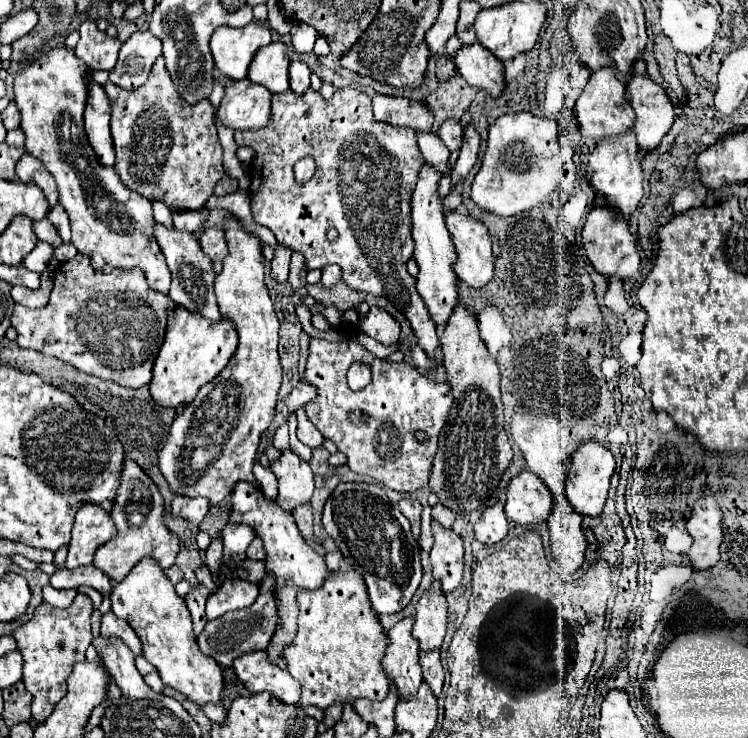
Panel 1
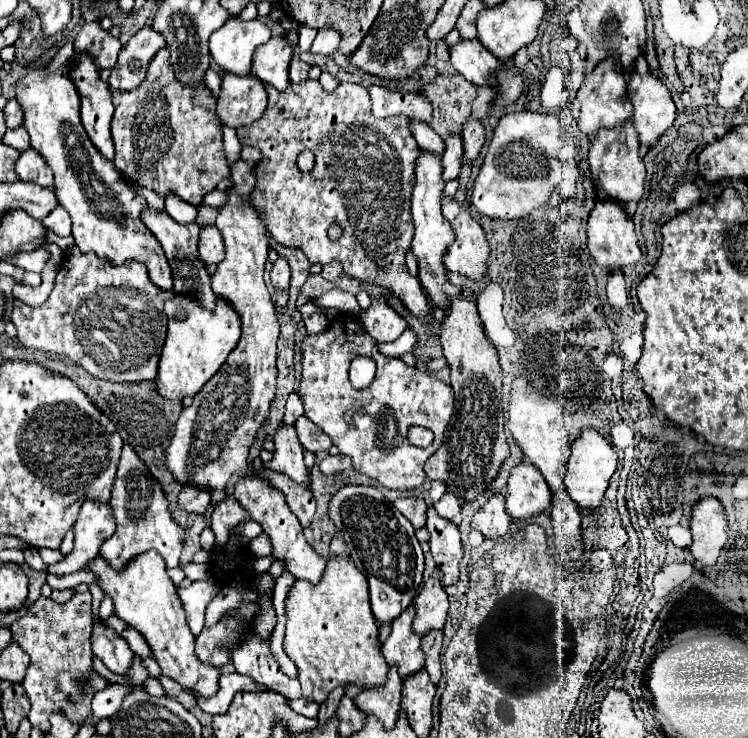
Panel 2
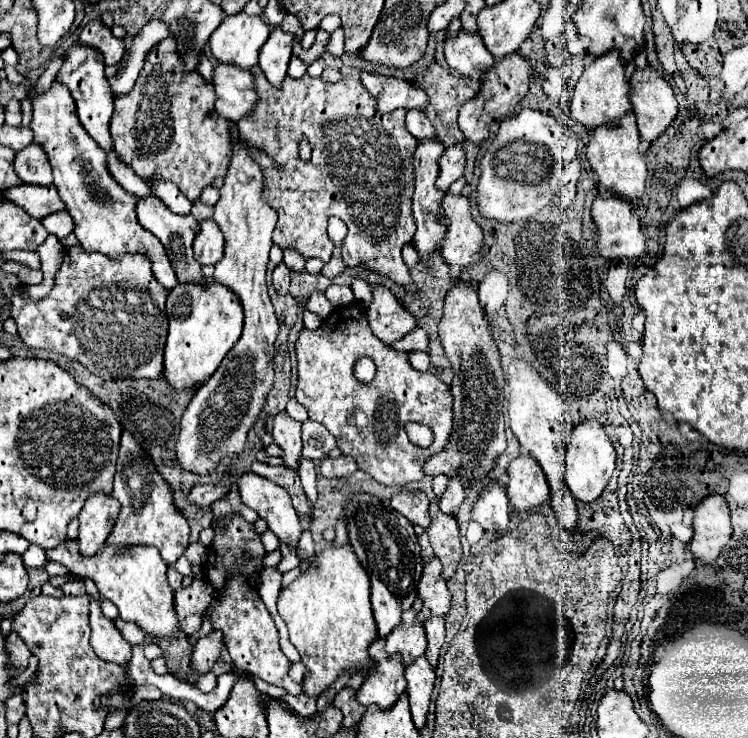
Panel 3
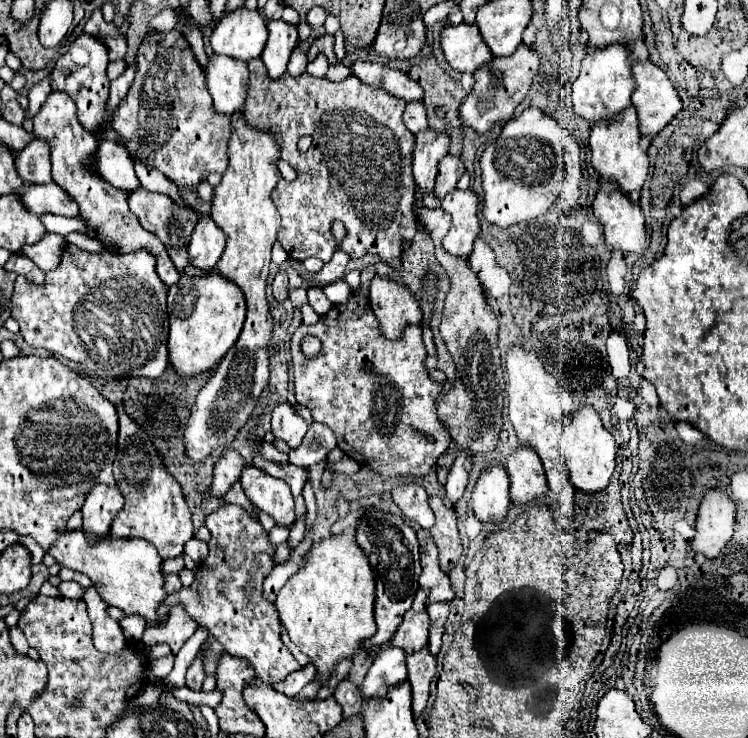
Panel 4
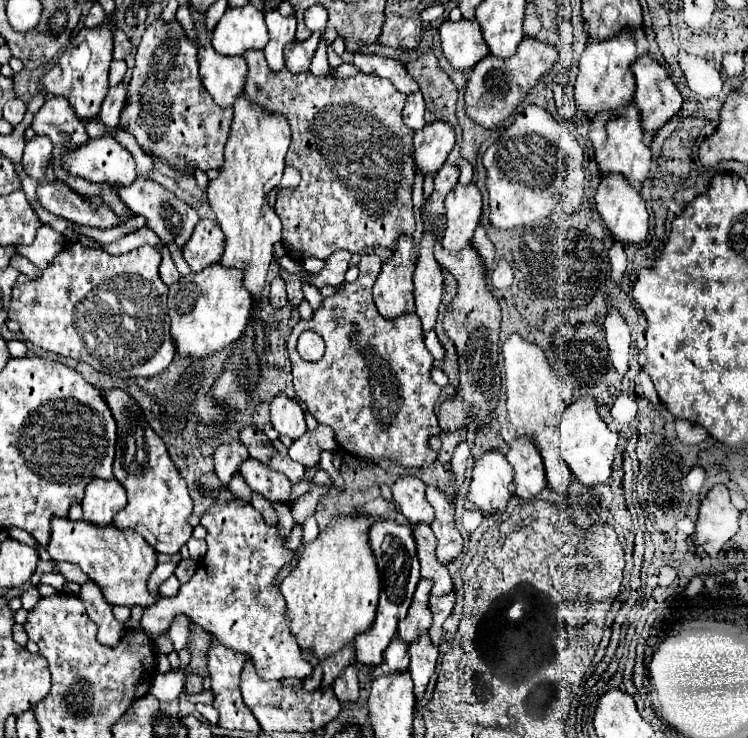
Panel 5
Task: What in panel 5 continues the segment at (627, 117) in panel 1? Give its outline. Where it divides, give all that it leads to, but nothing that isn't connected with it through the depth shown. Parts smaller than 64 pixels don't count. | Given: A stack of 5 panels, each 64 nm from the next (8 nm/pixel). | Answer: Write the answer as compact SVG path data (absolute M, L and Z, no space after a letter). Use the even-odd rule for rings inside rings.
M618 34L606 42L592 42L584 50L580 58L580 72L574 84L574 100L578 110L584 114L598 114L622 108L624 104L632 102L634 96L634 76L630 72L630 64L638 58L634 36L632 34Z

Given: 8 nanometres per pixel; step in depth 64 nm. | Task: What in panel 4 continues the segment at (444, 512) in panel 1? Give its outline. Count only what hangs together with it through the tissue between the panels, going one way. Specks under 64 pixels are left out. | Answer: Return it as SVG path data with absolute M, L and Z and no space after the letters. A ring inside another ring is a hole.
M462 452L456 462L454 462L454 468L448 472L448 482L446 482L446 496L444 496L444 504L446 506L454 506L462 494L464 494L464 488L466 488L466 482L468 482L468 472L464 468L464 462L468 460L468 456Z

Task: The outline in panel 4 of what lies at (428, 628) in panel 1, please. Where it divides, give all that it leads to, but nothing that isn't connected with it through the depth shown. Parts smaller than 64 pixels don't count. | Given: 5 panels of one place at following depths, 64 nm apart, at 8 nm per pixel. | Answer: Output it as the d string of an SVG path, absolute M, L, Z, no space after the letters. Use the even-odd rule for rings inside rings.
M432 540L422 548L422 574L418 578L418 584L422 590L428 590L428 604L450 602L454 598L448 576L438 566L438 550L434 548Z

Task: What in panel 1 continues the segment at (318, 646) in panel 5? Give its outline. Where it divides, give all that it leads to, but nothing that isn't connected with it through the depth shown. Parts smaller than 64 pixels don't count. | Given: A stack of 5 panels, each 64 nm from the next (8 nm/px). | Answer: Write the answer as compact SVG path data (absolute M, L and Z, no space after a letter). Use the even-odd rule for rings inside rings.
M354 570L330 574L322 588L302 590L298 594L300 616L298 634L286 648L284 658L288 672L300 682L300 706L318 706L322 710L340 702L368 698L384 700L388 696L388 680L380 660L388 646L388 634L376 612L372 612L364 580Z

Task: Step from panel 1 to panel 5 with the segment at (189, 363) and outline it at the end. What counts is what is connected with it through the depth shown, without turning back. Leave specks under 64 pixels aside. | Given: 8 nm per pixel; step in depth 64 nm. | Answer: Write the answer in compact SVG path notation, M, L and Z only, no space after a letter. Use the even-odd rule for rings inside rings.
M212 264L202 272L182 276L170 286L168 294L168 314L172 320L170 334L176 354L190 360L202 360L238 340L252 314L252 302L252 296L242 286L242 274L236 268Z

